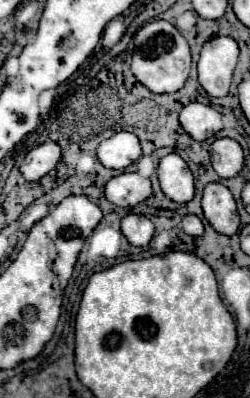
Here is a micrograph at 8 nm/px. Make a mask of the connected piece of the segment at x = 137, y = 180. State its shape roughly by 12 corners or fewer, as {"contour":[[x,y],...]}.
{"contour":[[139,173],[107,181],[105,197],[135,207],[151,195],[151,181]]}

